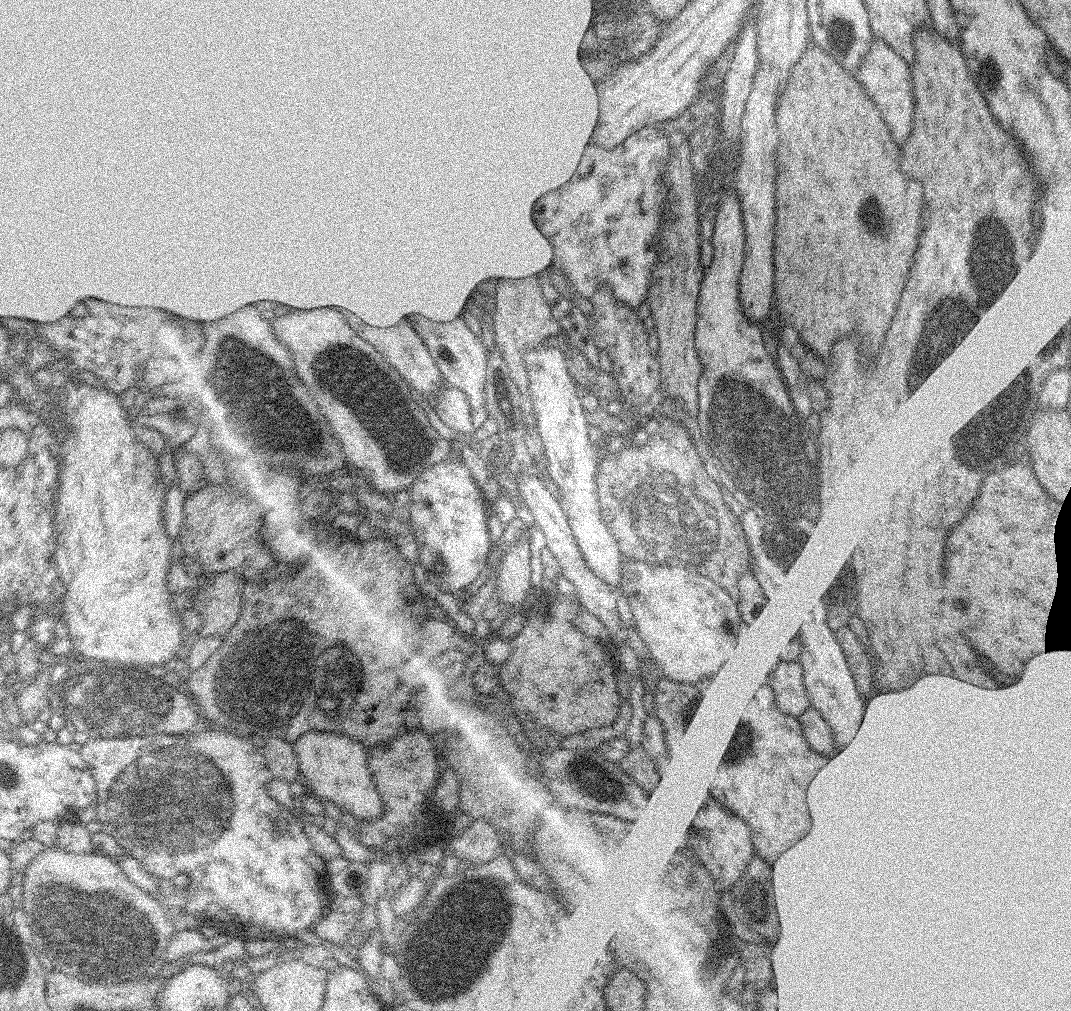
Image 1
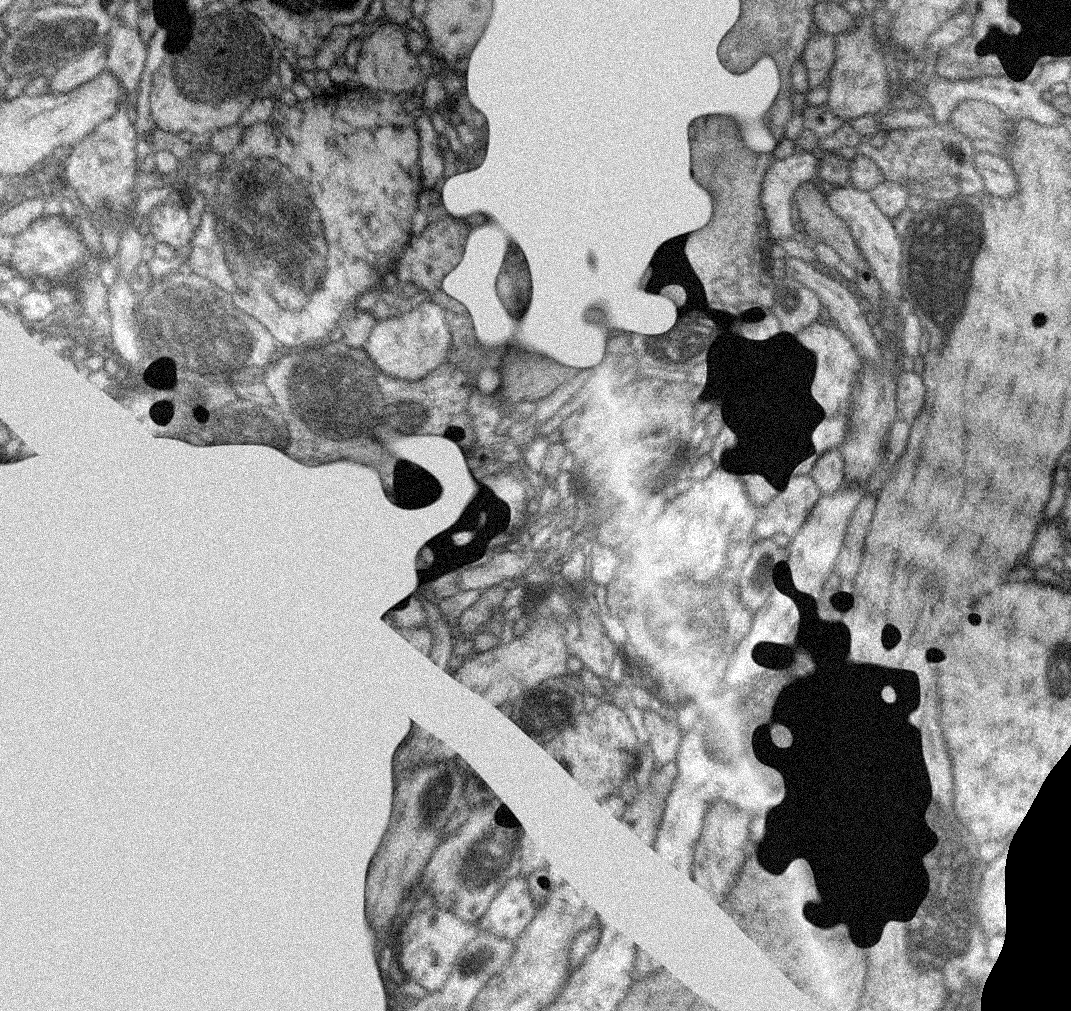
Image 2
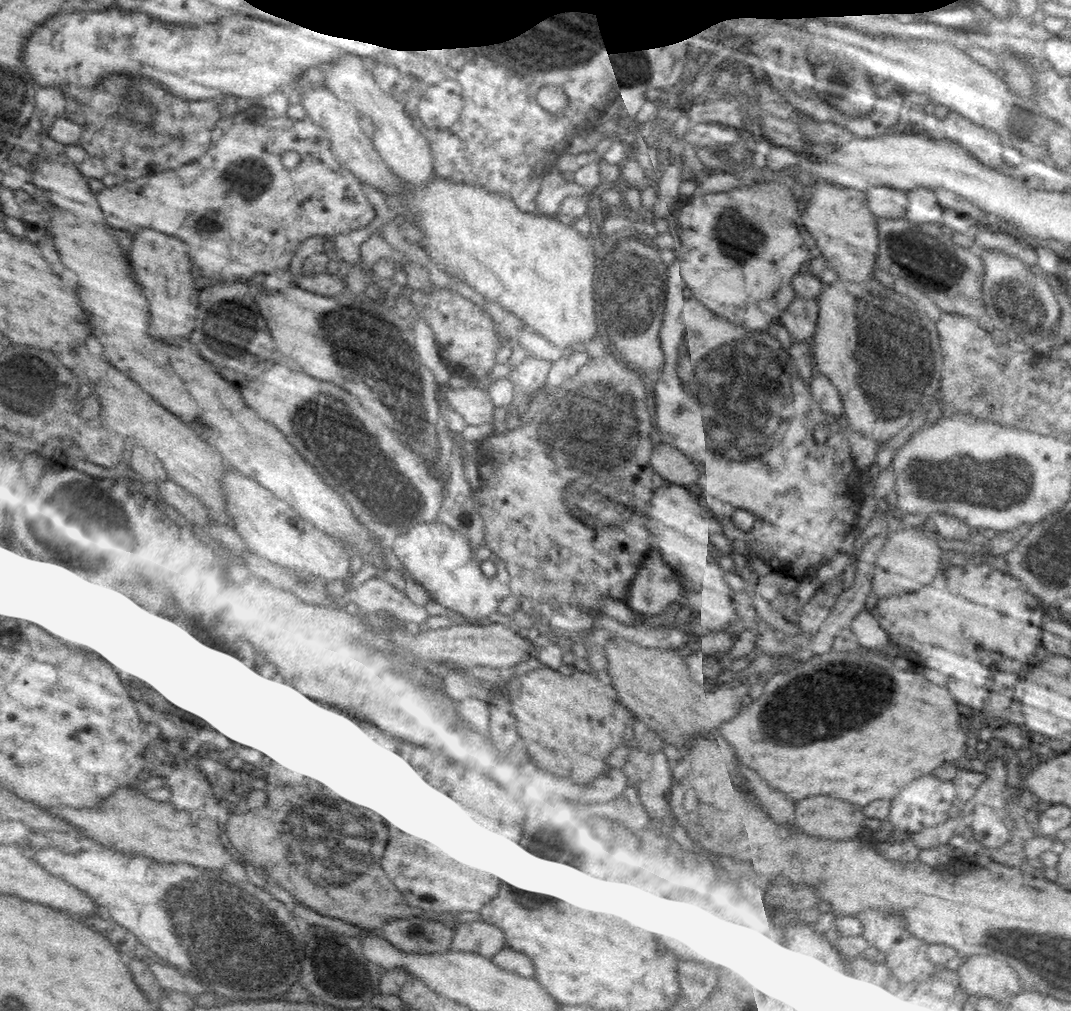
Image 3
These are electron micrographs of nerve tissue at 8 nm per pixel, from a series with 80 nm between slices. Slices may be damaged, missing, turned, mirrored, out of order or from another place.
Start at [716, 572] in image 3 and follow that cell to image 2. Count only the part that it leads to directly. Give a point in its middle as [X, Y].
[403, 350]

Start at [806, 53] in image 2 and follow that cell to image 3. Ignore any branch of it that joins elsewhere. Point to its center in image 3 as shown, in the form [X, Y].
[986, 978]

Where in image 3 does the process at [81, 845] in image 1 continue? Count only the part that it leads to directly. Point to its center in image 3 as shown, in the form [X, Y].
[800, 317]

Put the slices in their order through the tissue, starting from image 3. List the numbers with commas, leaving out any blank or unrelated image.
3, 1, 2

